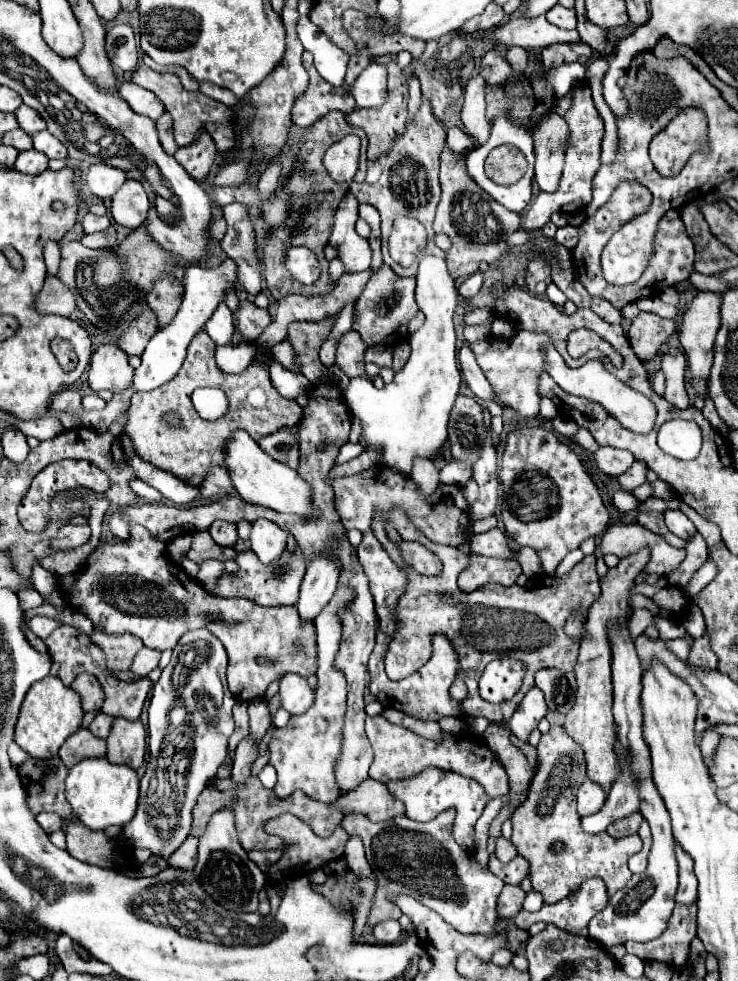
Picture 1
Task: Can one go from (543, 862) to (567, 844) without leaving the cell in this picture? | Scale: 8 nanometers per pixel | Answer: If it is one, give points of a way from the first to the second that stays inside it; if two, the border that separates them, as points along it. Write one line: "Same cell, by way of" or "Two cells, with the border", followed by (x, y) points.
Same cell, by way of (542, 846), (560, 832)

